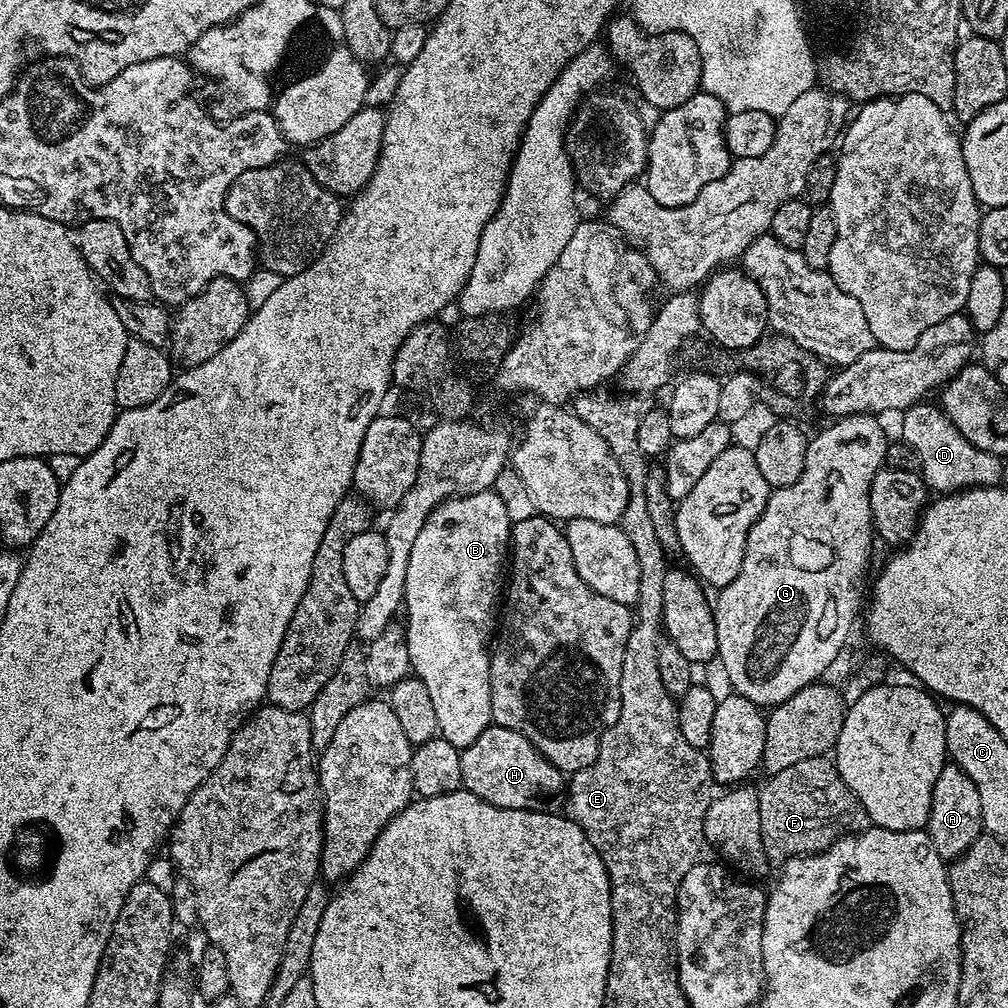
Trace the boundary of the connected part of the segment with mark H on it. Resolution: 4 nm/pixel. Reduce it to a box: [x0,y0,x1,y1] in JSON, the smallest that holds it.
[460,723,566,812]

